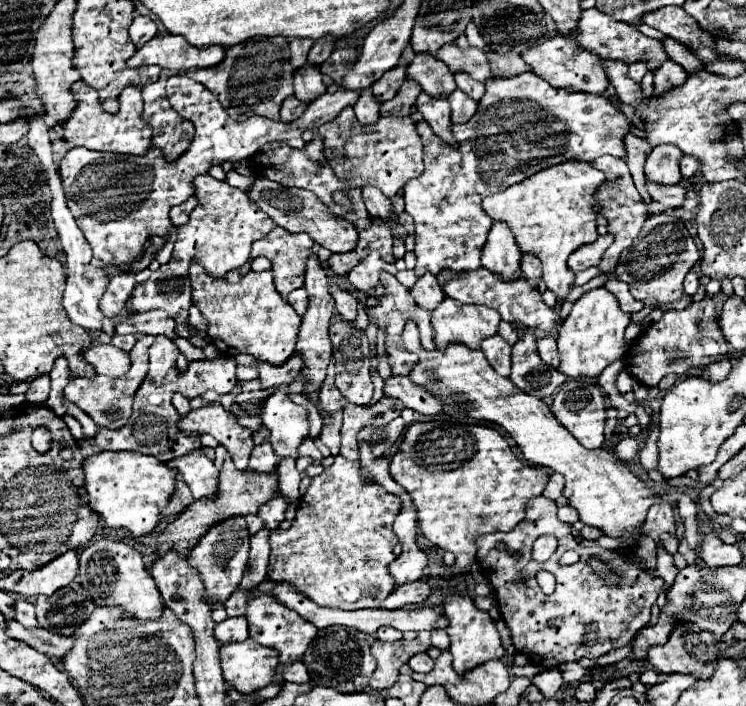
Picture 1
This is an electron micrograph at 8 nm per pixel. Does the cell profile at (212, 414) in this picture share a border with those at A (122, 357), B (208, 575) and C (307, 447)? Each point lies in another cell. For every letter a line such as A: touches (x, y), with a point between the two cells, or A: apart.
A: apart
B: apart
C: apart

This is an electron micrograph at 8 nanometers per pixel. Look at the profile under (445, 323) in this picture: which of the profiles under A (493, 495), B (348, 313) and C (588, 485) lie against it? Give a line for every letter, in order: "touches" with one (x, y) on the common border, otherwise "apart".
A: apart
B: apart
C: touches (461, 344)

